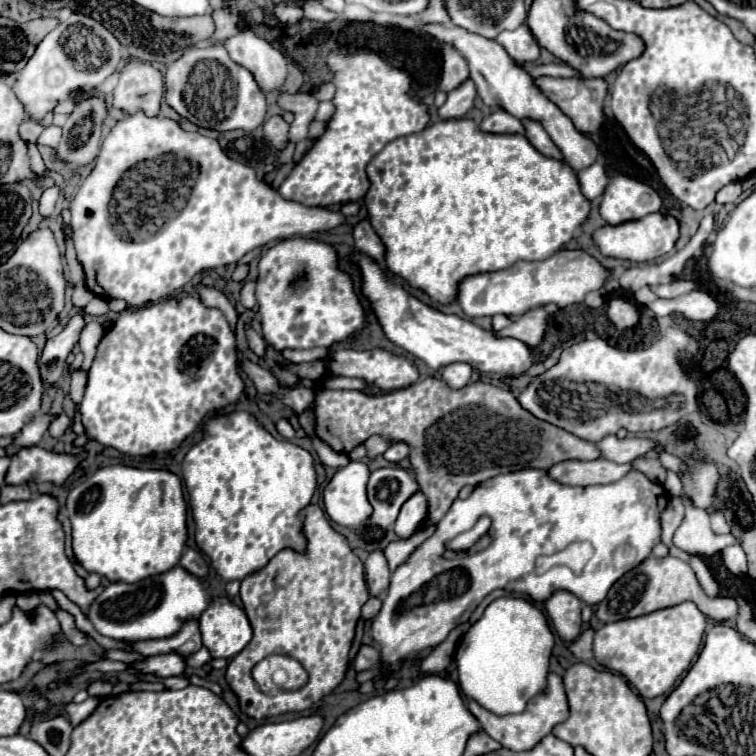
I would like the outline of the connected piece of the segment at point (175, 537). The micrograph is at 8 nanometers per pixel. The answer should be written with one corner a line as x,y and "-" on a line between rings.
109,465
95,471
67,495
73,525
73,553
79,563
109,581
141,581
175,567
187,541
181,479
165,469

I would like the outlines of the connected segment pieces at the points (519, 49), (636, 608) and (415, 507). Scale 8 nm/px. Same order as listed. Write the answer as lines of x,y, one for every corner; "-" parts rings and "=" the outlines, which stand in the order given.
521,25
513,31
501,31
495,41
499,45
503,45
507,55
519,65
539,59
539,45
537,45
533,33
525,25
=
649,557
645,559
643,565
635,567
633,571
629,571
627,575
623,575
609,591
607,599
599,603
597,607
597,617
603,623
611,623
611,621
621,621
621,619
631,619
631,617
641,617
647,613
653,613
657,609
667,609
685,601
693,601
699,611
703,611
709,619
713,621
725,621
725,619
735,619
737,617
737,603
735,599
729,597
717,597
711,599
705,595
705,591
701,589
693,569
677,559
677,557
=
417,491
403,507
401,513
395,521
393,531
397,533
397,537
401,539
409,539
413,535
417,535
423,529
423,523
427,519
427,511
429,511
429,503
425,499
425,495
421,491

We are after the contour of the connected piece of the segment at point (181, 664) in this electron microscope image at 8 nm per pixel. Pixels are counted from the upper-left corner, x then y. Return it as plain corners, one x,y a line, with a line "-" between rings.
167,653
167,655
157,655
157,657
145,657
141,663
135,663
135,667
141,669
143,673
165,679
165,677
183,675
187,669
187,661
179,653

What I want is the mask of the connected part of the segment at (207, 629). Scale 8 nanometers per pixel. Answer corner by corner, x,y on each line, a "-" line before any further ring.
217,597
199,619
203,645
211,657
231,659
245,649
253,637
251,623
245,611
227,597

